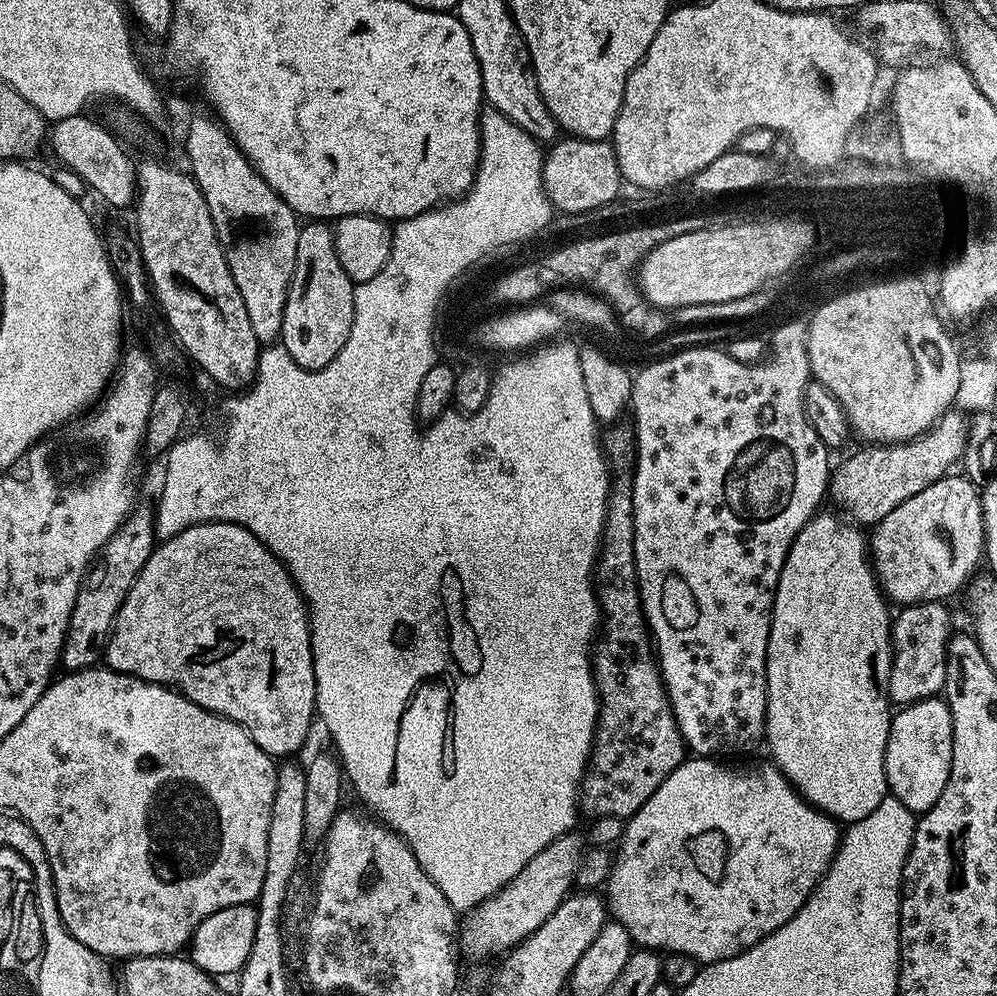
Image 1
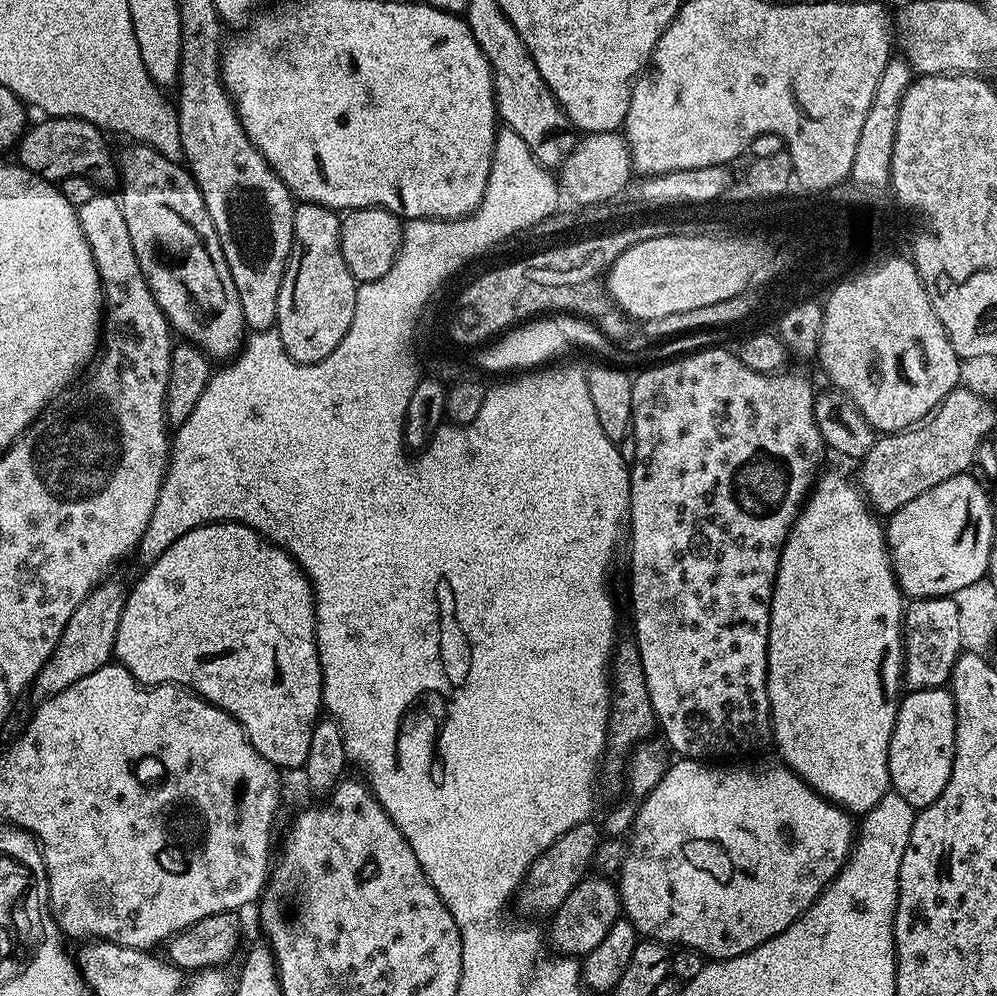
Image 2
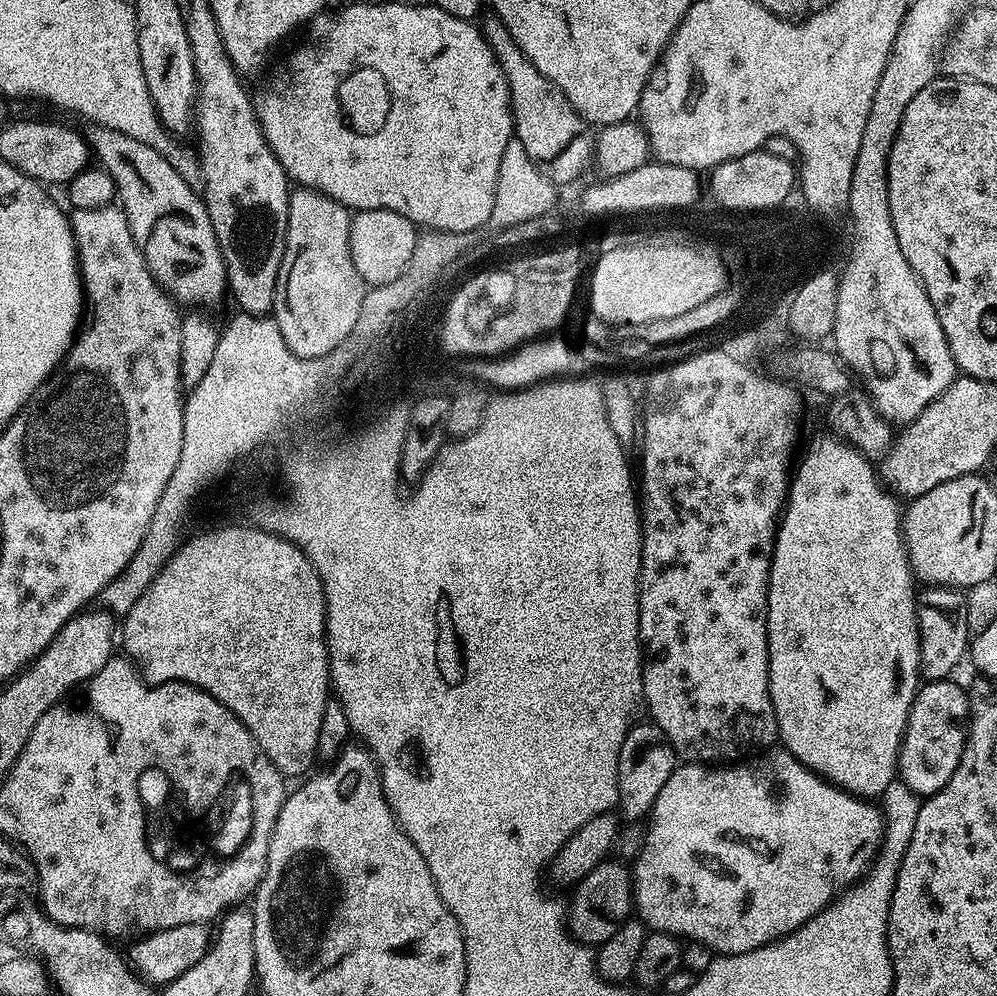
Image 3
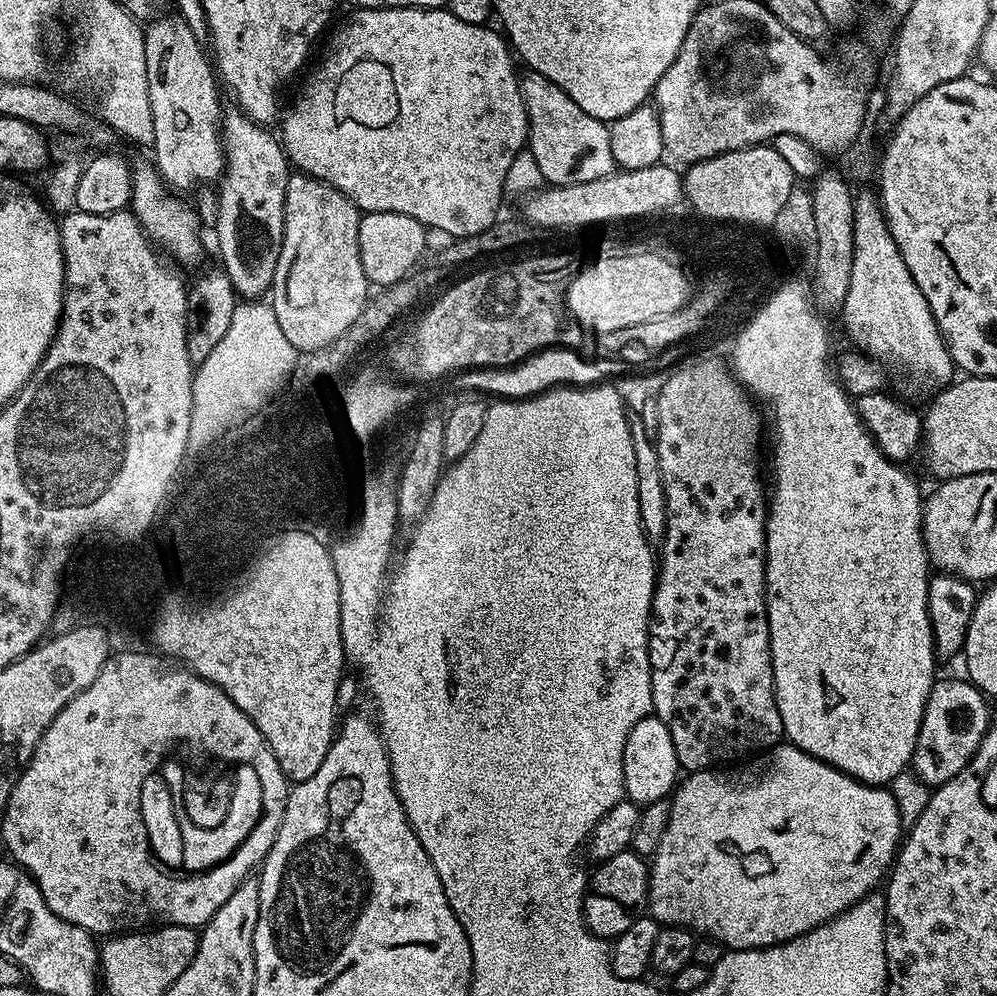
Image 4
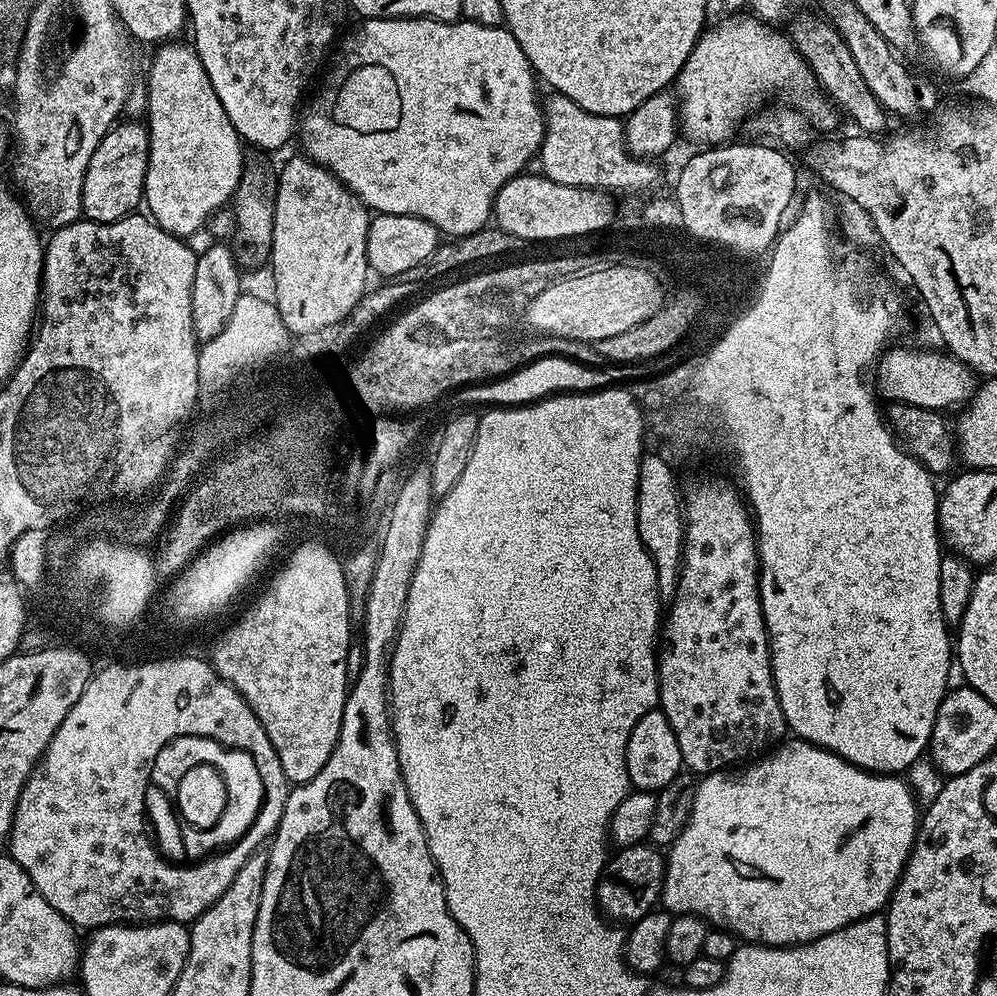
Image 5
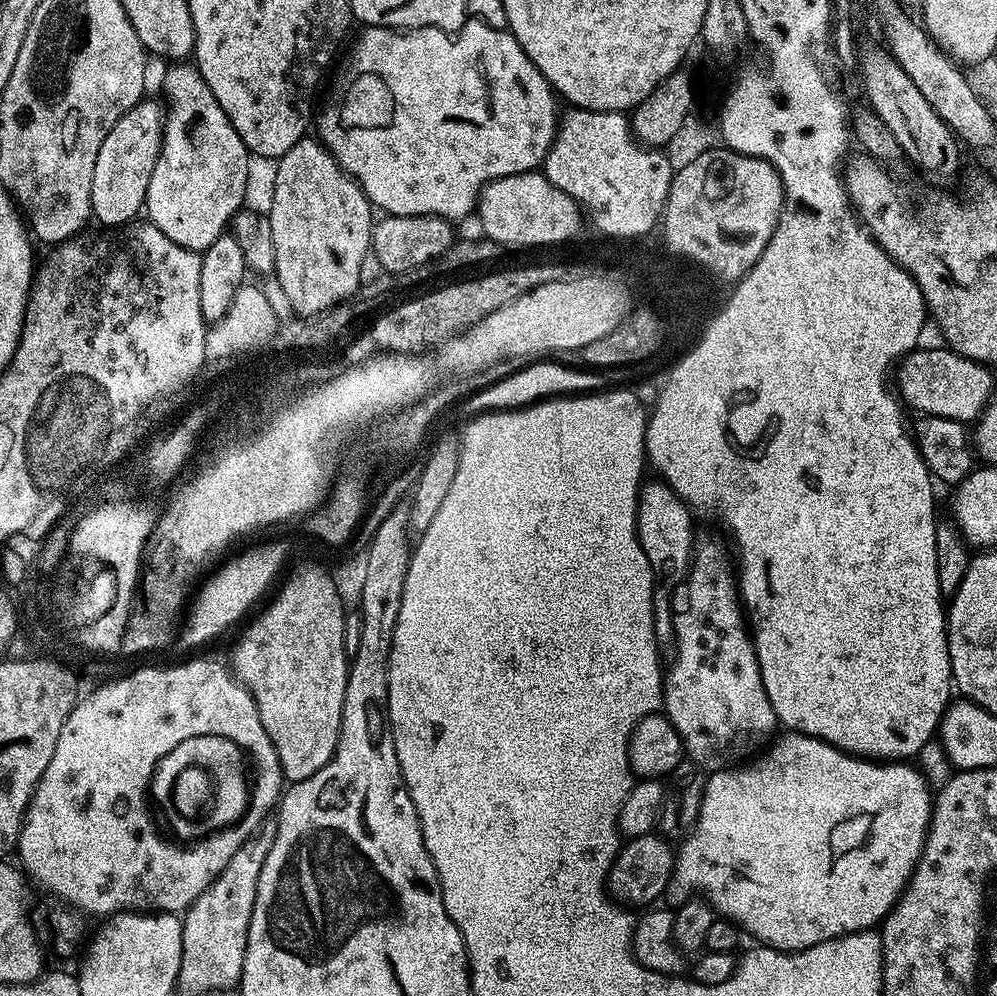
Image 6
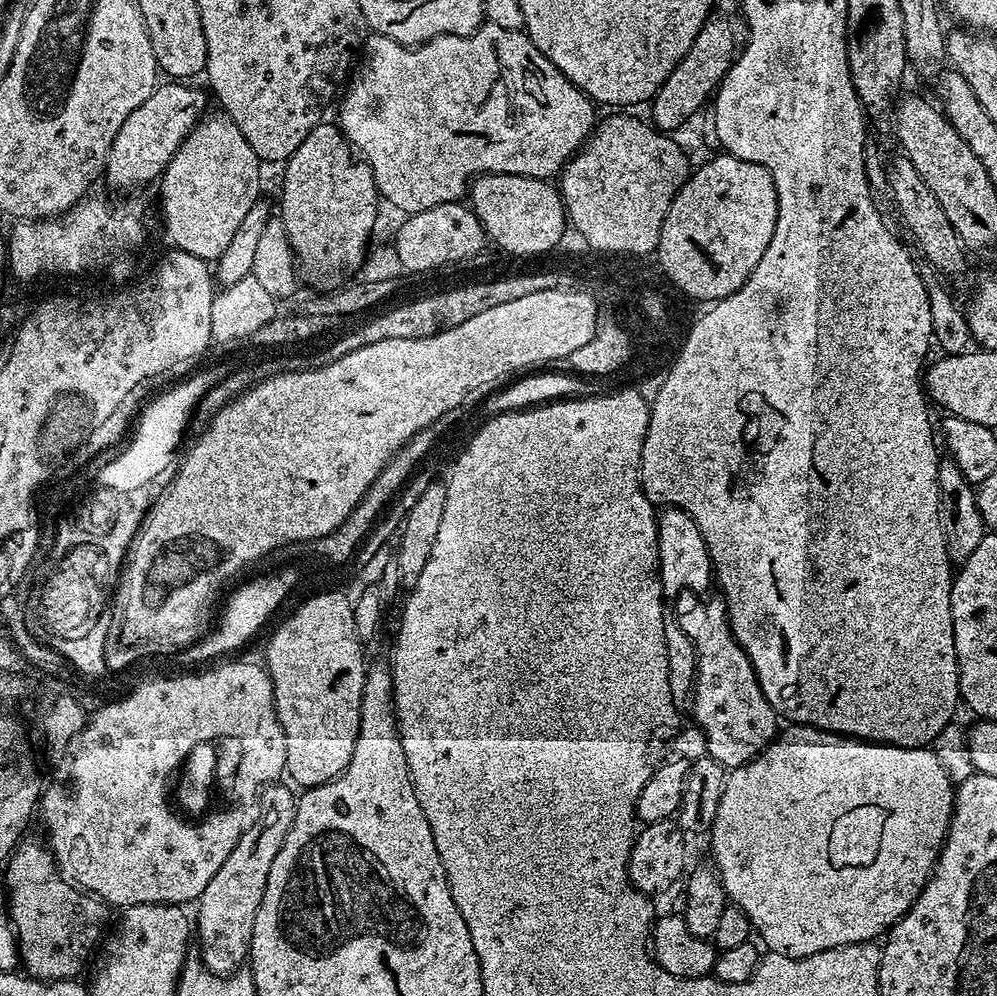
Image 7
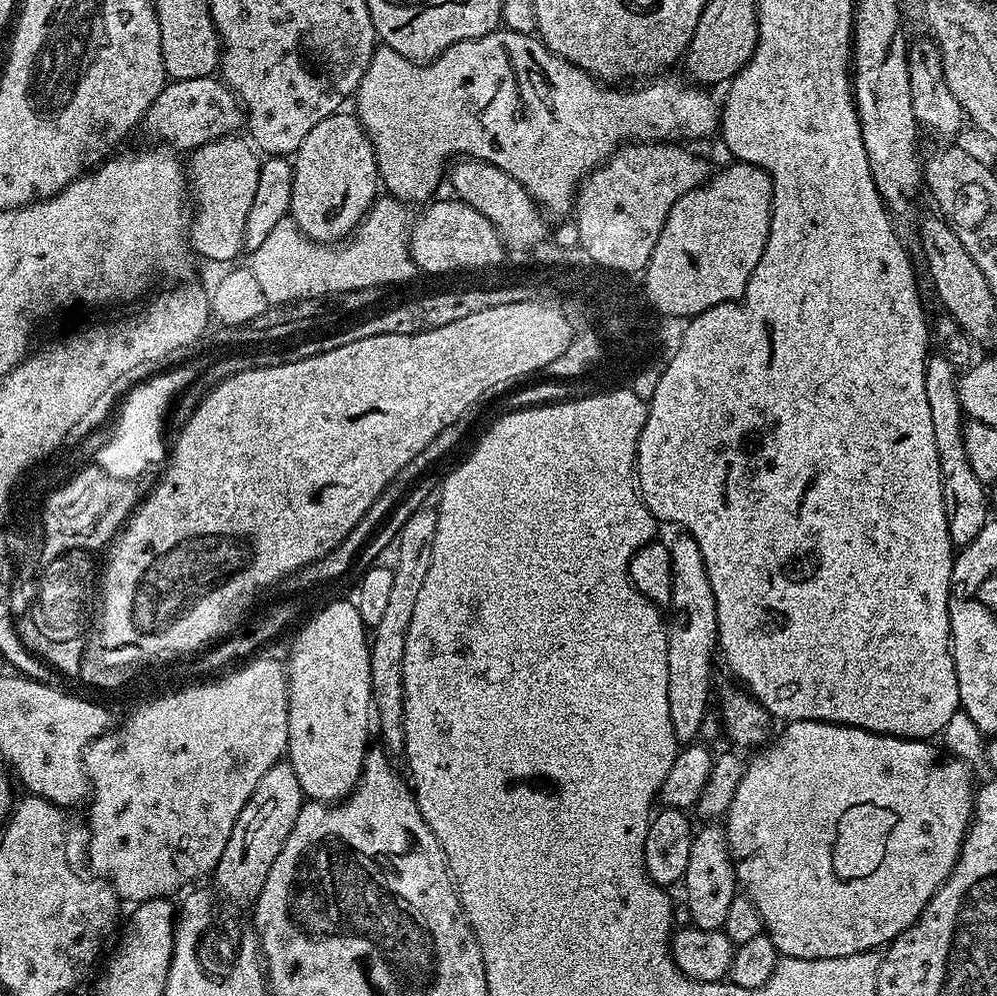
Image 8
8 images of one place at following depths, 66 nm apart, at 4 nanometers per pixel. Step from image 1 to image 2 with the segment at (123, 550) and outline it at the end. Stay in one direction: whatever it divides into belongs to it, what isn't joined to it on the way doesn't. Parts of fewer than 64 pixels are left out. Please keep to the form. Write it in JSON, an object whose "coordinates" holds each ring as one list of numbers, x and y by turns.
{"coordinates":[[105,579,99,588,95,588,80,603,78,610,74,610,74,614,70,614,70,622,66,622,66,630,62,630,62,638,58,638,58,646,54,646,54,654,50,654,46,666,42,666,42,670,36,675,34,692,37,692,37,697,47,698,58,694,62,690,66,690,66,686,74,686,74,682,78,682,78,678,86,678,86,674,94,674,94,670,98,670,103,664,107,664,113,659,116,650,118,622,122,618,124,609,126,588,112,579]]}

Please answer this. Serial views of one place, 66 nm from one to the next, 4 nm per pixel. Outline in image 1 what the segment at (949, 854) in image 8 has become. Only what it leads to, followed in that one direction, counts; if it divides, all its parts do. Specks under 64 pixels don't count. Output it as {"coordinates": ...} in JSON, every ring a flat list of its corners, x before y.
{"coordinates":[[688,758,679,764,671,774,646,798,646,802,633,816,627,817,623,825,623,836,618,841,614,852,612,868,606,881,606,907,611,919,620,924,630,934,633,945,640,948,651,948,660,954,677,952,686,954,701,965,713,964,739,952,745,952,762,938,766,938,778,926,786,926,798,910,810,898,810,894,818,886,818,882,826,874,826,870,836,857,840,845,842,828,832,817,820,812,814,805,808,804,793,788,792,783,780,773,779,768,771,762,760,764,757,768,731,768,731,763,721,762,716,758]]}

